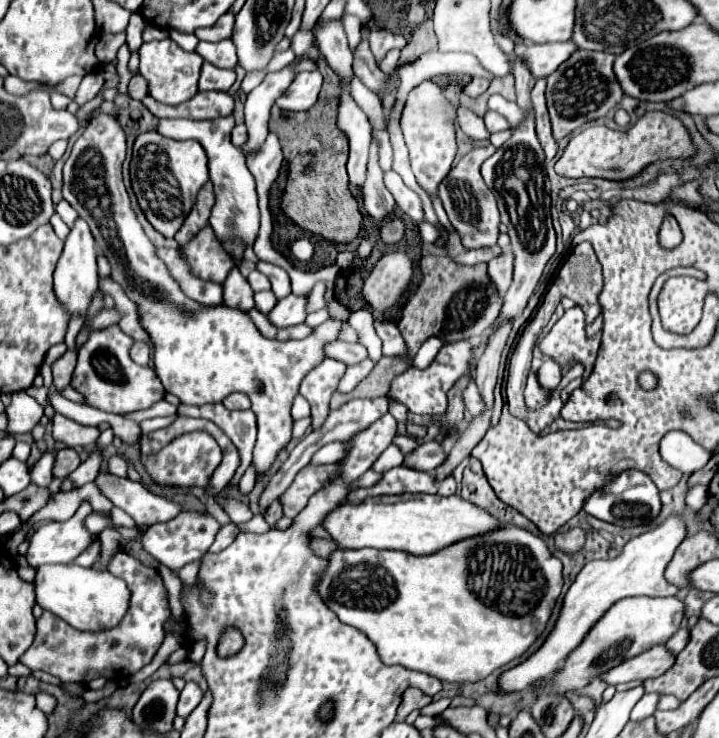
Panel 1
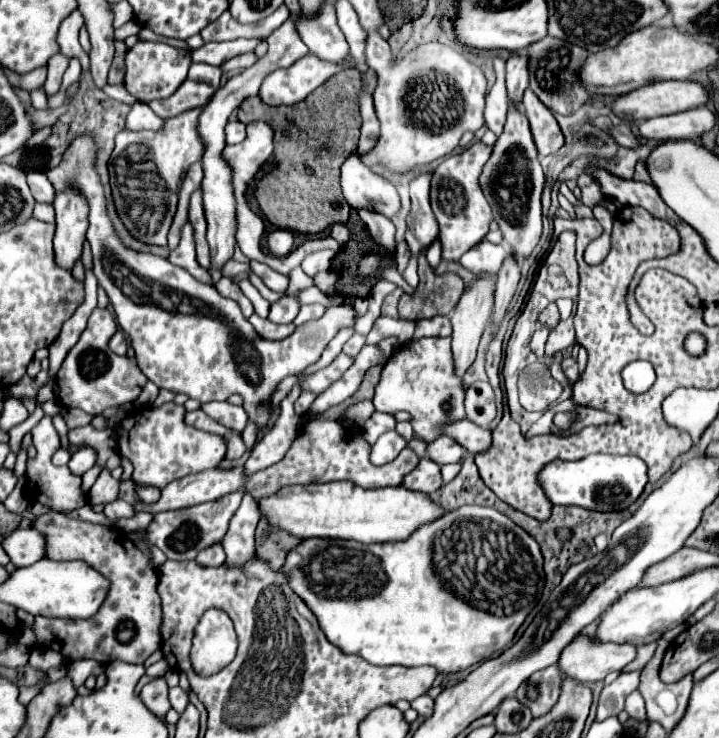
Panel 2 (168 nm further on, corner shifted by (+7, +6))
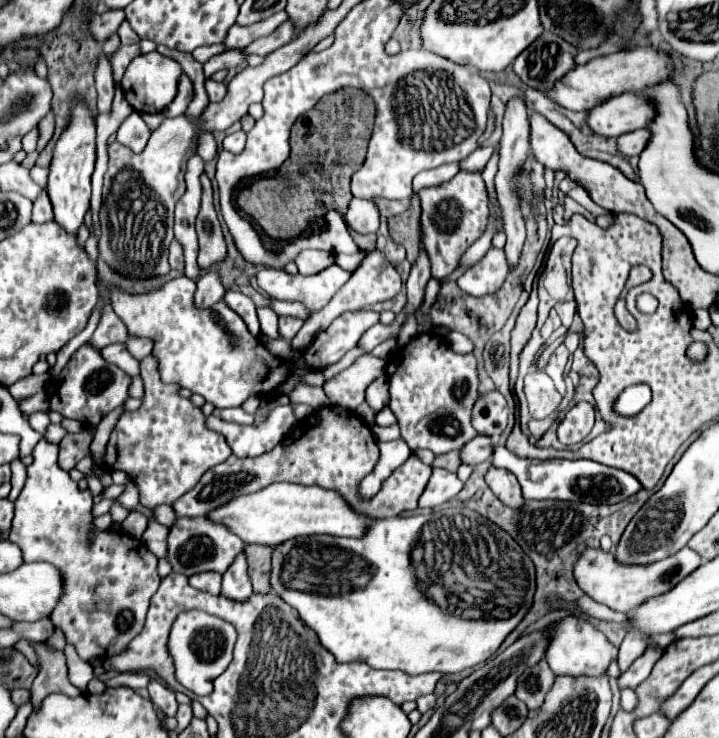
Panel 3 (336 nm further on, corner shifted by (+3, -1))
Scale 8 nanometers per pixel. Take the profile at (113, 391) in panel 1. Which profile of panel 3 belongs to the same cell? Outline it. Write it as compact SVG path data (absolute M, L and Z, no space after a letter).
M85 344L73 354L73 358L65 366L65 370L57 376L55 382L57 382L55 390L53 390L53 378L47 386L51 410L57 410L63 418L73 418L83 424L95 426L107 412L115 410L117 406L121 406L127 400L127 390L129 390L131 378L121 368L107 364L95 348Z

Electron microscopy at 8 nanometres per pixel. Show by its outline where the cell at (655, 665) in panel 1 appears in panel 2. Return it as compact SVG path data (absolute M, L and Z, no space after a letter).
M579 635L563 649L557 665L579 683L595 683L603 681L611 671L621 671L635 657L637 647L633 645L595 643Z

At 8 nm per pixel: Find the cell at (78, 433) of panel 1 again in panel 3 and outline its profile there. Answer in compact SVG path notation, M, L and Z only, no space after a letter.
M39 392L39 394L33 394L29 398L23 398L19 400L19 408L23 414L33 414L37 410L49 410L49 400L47 400L47 394L45 392Z

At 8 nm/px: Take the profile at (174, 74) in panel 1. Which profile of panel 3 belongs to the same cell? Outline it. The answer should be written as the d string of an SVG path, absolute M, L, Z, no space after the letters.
M151 52L151 54L137 56L127 66L125 76L121 80L121 86L123 86L125 98L133 106L133 110L147 112L147 114L157 114L157 112L163 112L171 104L171 100L175 98L177 82L179 82L181 74L183 74L183 70L181 70L181 66L175 60L165 58L159 52Z

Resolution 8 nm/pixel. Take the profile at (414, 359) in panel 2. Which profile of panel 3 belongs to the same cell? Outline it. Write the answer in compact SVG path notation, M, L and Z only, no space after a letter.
M423 332L391 352L385 372L391 392L389 408L399 422L401 438L411 450L427 448L439 456L461 450L477 436L477 430L471 426L471 410L479 396L477 360L473 354L457 354L443 336Z

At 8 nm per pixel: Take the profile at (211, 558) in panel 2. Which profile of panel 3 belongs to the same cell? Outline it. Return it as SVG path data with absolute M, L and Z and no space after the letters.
M201 572L201 574L195 574L189 578L189 584L197 590L203 590L203 592L209 592L209 594L219 594L221 592L221 574L217 572Z

